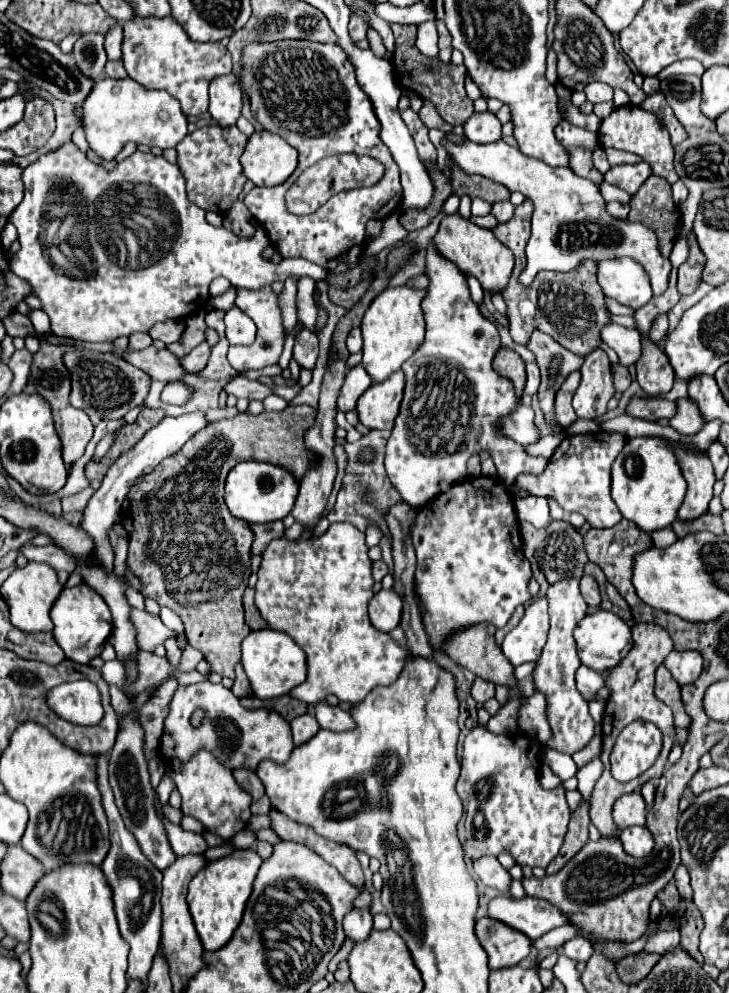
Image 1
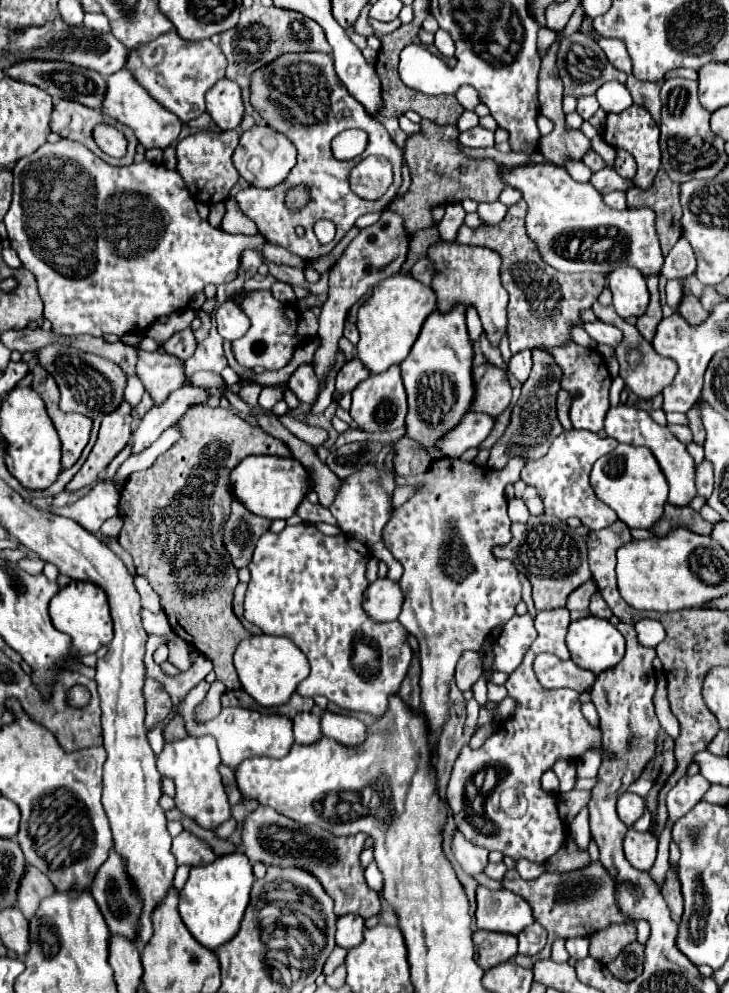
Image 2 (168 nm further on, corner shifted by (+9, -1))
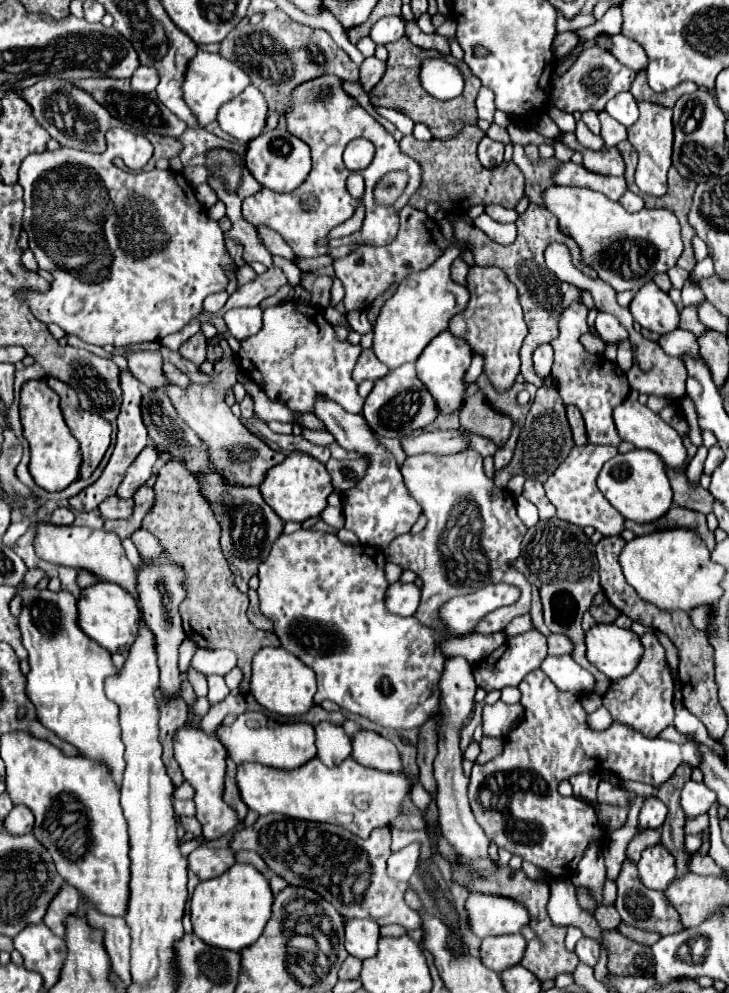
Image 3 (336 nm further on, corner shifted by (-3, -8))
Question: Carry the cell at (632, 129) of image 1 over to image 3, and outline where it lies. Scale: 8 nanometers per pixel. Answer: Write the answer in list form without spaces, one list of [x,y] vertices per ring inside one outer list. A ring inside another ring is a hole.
[[[640,102],[640,118],[636,124],[628,128],[628,142],[636,148],[638,152],[638,166],[636,166],[636,186],[650,196],[664,196],[666,192],[666,172],[672,166],[672,110],[650,104],[650,102]]]

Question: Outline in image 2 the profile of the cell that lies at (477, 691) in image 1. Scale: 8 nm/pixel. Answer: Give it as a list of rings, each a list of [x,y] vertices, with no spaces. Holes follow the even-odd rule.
[[[464,651],[456,665],[456,685],[460,691],[472,689],[474,681],[482,675],[482,661],[476,651]]]

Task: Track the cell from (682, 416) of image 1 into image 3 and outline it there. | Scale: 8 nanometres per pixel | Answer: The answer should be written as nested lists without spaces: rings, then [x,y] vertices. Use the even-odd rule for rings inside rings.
[[[700,446],[698,452],[696,452],[696,456],[690,460],[690,464],[688,464],[688,468],[686,468],[686,476],[688,476],[688,480],[694,482],[694,484],[700,480],[702,466],[704,466],[704,460],[706,460],[706,452],[708,452],[708,448],[706,448],[706,446]]]

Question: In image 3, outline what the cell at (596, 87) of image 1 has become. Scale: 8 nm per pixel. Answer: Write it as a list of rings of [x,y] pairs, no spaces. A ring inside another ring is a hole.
[[[588,110],[582,114],[582,122],[594,132],[594,134],[600,134],[600,120],[598,120],[598,112],[596,110]]]

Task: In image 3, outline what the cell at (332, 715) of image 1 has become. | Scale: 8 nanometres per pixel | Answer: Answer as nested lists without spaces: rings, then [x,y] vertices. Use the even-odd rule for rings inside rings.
[[[358,730],[354,734],[352,758],[364,766],[378,768],[378,770],[388,770],[388,772],[402,770],[402,762],[400,762],[396,746],[388,738],[372,730]]]

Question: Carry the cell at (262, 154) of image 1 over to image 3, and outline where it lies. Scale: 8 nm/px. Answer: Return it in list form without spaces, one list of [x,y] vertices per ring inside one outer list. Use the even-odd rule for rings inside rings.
[[[264,130],[258,138],[248,142],[246,148],[246,168],[250,174],[268,190],[274,192],[292,192],[296,190],[310,174],[310,148],[308,144],[300,142],[288,130]]]

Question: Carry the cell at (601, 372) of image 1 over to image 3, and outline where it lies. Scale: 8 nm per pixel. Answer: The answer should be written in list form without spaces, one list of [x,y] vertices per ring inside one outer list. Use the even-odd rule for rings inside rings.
[[[572,304],[570,308],[564,310],[564,314],[560,318],[560,336],[556,340],[552,340],[552,348],[554,348],[552,374],[560,382],[560,396],[562,396],[564,404],[574,404],[582,412],[582,418],[586,422],[588,442],[590,444],[618,446],[620,436],[614,428],[612,410],[620,402],[626,400],[630,386],[628,386],[628,380],[624,376],[624,370],[620,370],[614,362],[610,362],[606,358],[590,354],[580,344],[580,336],[588,332],[586,316],[588,316],[588,308],[584,304]],[[584,372],[588,372],[588,376],[582,376]]]

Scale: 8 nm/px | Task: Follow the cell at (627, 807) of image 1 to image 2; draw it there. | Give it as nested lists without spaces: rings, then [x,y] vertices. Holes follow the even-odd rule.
[[[624,793],[618,799],[618,817],[630,827],[636,819],[642,817],[644,807],[646,807],[646,803],[642,797],[638,797],[634,793]]]

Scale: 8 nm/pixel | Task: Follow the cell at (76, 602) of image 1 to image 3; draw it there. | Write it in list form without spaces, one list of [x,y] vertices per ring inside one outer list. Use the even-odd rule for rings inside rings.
[[[96,582],[94,586],[82,590],[78,600],[78,626],[86,636],[90,636],[90,640],[100,644],[110,654],[128,652],[130,644],[138,636],[138,622],[140,622],[140,608],[136,600],[118,584]]]

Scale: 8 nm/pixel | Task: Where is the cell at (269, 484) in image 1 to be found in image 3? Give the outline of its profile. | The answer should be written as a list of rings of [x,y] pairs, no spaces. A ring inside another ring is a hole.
[[[292,452],[284,462],[272,466],[266,472],[264,482],[260,484],[260,492],[284,522],[304,522],[308,518],[320,516],[320,512],[326,508],[326,498],[332,492],[332,482],[322,462],[308,454]]]

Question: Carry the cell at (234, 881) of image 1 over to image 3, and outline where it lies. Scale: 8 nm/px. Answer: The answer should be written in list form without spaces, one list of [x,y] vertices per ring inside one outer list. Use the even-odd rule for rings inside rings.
[[[234,864],[228,872],[218,878],[204,880],[196,886],[190,900],[190,916],[194,934],[210,946],[240,952],[252,946],[264,930],[270,918],[272,890],[264,874],[260,874],[252,864]]]

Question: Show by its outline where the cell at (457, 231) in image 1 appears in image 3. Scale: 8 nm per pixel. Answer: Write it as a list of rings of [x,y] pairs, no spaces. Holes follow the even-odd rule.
[[[470,266],[466,288],[470,292],[468,308],[450,320],[450,332],[464,338],[474,352],[484,354],[484,372],[490,376],[496,390],[508,390],[520,372],[518,352],[528,334],[516,286],[500,272],[500,268]]]

